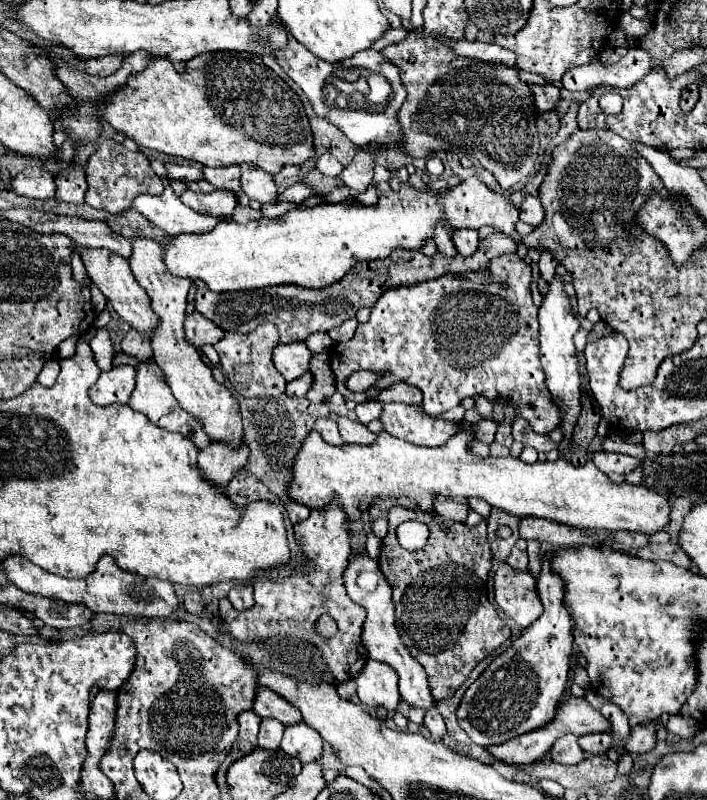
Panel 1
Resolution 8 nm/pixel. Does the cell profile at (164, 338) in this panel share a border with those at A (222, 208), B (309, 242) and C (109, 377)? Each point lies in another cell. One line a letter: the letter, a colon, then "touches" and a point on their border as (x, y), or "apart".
A: apart
B: touches (168, 269)
C: apart

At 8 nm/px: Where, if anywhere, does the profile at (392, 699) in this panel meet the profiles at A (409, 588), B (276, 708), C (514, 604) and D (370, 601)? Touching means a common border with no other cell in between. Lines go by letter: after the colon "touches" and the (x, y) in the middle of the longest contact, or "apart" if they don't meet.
A: apart
B: apart
C: apart
D: touches (394, 670)

